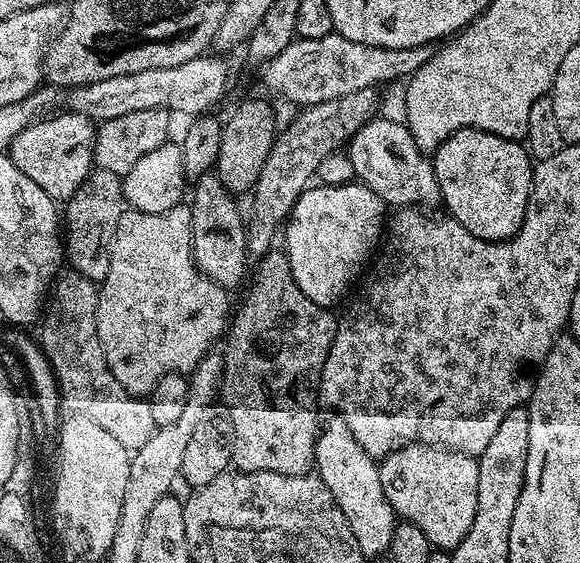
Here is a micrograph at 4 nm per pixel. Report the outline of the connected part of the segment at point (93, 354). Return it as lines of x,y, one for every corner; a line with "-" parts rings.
68,269
60,273
53,282
37,342
55,375
62,409
68,415
89,416
89,420
101,424
101,428
110,432
127,451
134,452
154,436
157,427
153,412
149,412
148,399
125,392
125,388
117,384
117,376
109,372
109,364
97,336
95,313
99,291
100,287
93,280
75,270

